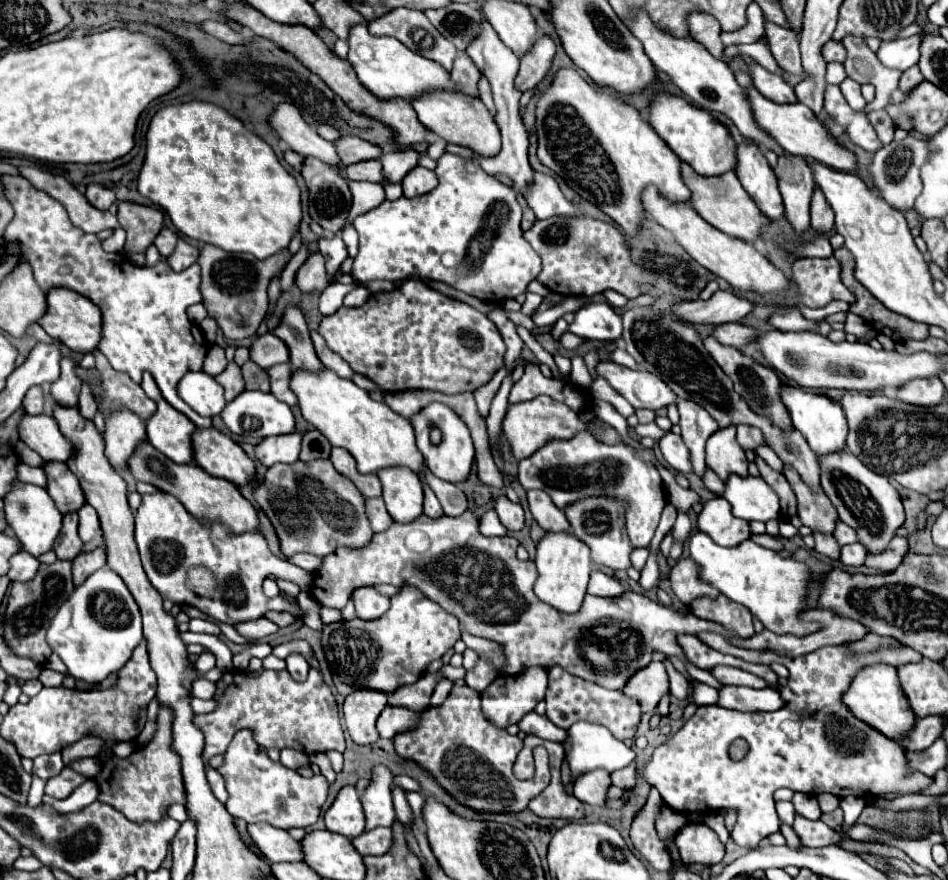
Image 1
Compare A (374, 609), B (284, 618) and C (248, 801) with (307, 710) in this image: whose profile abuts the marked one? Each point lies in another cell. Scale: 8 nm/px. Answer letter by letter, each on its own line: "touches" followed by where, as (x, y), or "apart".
A: apart
B: apart
C: touches (253, 736)

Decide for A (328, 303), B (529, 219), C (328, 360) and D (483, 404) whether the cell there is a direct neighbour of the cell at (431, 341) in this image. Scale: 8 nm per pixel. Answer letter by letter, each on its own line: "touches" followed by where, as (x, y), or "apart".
A: touches (334, 312)
B: apart
C: touches (336, 352)
D: touches (488, 380)

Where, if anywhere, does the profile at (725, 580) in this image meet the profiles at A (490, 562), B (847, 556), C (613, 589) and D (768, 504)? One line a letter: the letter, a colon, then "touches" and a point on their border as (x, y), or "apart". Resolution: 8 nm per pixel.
A: touches (796, 634)
B: apart
C: apart
D: apart

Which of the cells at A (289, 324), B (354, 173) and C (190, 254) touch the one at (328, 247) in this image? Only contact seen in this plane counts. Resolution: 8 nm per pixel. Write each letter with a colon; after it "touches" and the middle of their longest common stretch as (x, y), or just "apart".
A: apart
B: apart
C: apart

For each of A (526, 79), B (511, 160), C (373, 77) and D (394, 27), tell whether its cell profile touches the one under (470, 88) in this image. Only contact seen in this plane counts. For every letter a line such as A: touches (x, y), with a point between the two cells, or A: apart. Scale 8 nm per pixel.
A: apart
B: touches (473, 62)
C: touches (455, 82)
D: touches (453, 61)

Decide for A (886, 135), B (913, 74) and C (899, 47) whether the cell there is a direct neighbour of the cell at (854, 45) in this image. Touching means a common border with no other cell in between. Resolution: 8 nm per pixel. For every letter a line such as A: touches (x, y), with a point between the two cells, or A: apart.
A: touches (875, 109)
B: touches (899, 79)
C: touches (885, 65)

